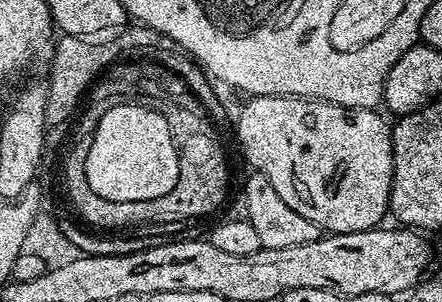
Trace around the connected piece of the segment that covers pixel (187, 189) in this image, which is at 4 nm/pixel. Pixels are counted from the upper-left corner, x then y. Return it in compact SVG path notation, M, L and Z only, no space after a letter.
M189 105L167 109L165 120L179 155L179 177L175 181L175 189L171 189L171 193L163 193L163 197L155 197L151 201L133 201L133 207L125 207L125 201L101 203L103 197L94 193L87 183L63 183L74 209L81 214L79 219L82 224L101 233L117 233L121 231L117 223L124 223L127 229L140 229L146 224L165 222L188 224L191 219L201 219L212 211L220 212L224 208L231 195L229 163L225 160L225 151L217 136L218 128L200 110L192 111Z

